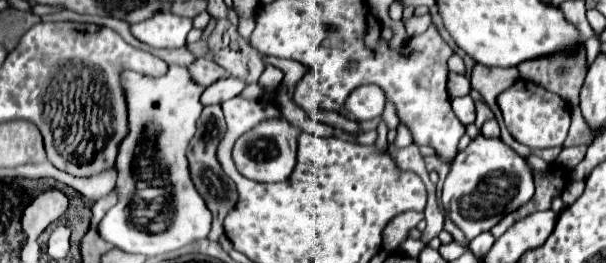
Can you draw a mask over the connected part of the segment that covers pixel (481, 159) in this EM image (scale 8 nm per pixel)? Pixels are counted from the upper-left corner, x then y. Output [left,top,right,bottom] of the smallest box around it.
[441,135,535,241]

